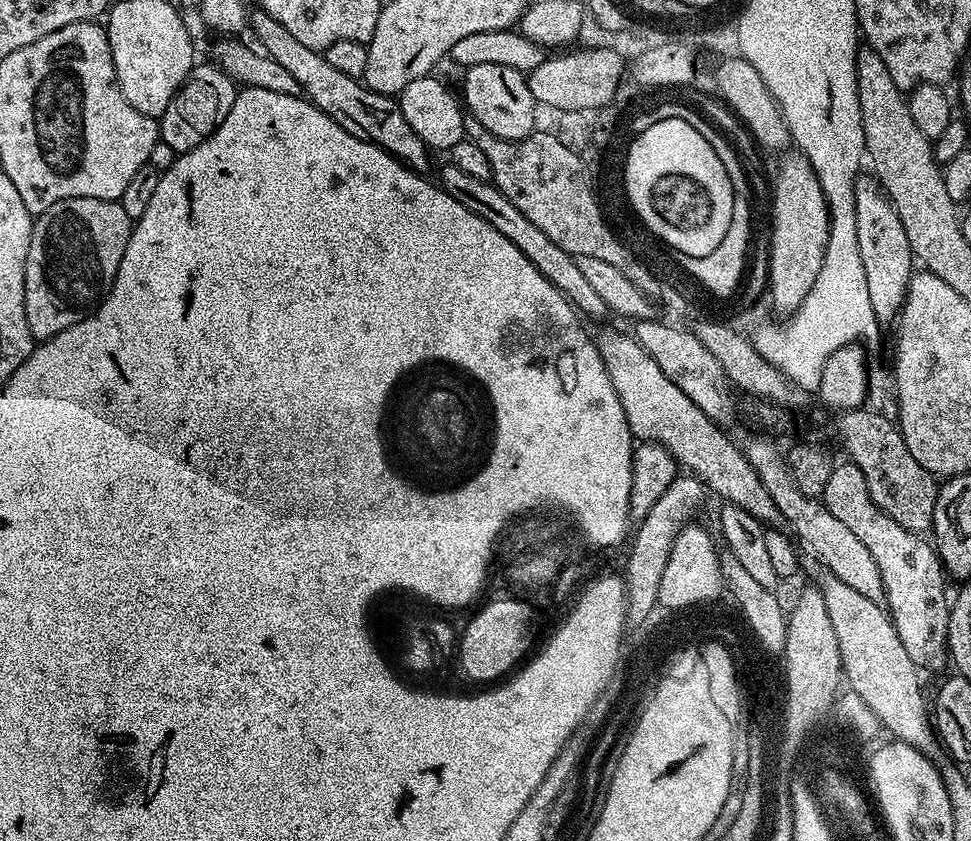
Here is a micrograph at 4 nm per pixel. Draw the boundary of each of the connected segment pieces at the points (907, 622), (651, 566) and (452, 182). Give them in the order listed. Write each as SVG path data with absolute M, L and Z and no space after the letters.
M851 462L843 463L837 463L833 467L830 482L826 482L822 502L828 507L830 514L834 514L834 518L841 520L866 545L866 550L870 550L874 562L878 562L878 574L884 587L883 603L886 605L888 615L892 617L892 625L898 630L898 638L902 638L902 646L906 646L906 654L910 654L910 662L914 662L917 669L925 673L940 672L944 667L947 669L950 664L948 655L950 596L944 593L946 573L940 563L940 557L936 555L935 547L923 535L898 526L894 518L887 516L870 498L866 490L866 478L862 478L862 470L858 470L858 466Z
M691 474L677 475L662 498L658 500L646 514L644 520L639 521L640 528L631 537L632 550L628 556L628 569L623 573L623 580L634 580L634 582L644 582L644 584L658 584L662 578L662 570L666 570L666 562L670 558L670 550L674 538L689 523L688 520L704 504L706 489L703 481L699 477Z
M444 162L440 168L438 183L445 192L458 198L458 202L462 202L462 206L466 206L466 210L474 210L474 214L478 214L478 218L486 218L486 222L490 222L490 226L494 226L494 230L498 230L498 234L506 234L506 238L510 238L510 242L514 242L514 246L518 246L518 250L522 250L522 254L526 254L526 258L530 258L530 262L536 265L537 270L559 292L563 292L568 297L577 313L583 314L585 317L588 315L592 320L600 320L603 316L609 315L606 302L602 302L601 296L591 288L590 281L584 277L582 270L578 270L576 257L571 256L566 250L562 250L561 246L558 246L553 239L538 230L537 226L534 226L514 206L513 202L510 202L506 195L502 194L502 190L496 188L492 180L474 178L471 174L458 170L458 166Z

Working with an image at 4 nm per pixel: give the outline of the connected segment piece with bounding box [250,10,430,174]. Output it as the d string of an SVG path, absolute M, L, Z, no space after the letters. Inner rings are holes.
M263 10L251 13L250 32L260 39L259 47L266 55L274 62L278 62L278 66L282 66L298 81L300 91L307 100L318 106L318 110L334 118L334 122L338 122L342 130L355 136L363 136L365 140L384 148L404 167L421 174L427 173L430 149L422 142L422 138L418 138L418 134L414 134L414 126L406 122L402 110L393 97L372 92L360 80L334 70L334 66L326 62L323 51L302 46L302 42L298 42L298 38L294 38L294 34L290 34L290 30L282 26L282 22L270 18L270 14L266 14Z

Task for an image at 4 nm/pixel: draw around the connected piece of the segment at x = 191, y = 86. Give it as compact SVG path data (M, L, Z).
M197 63L193 67L185 78L184 85L174 94L170 106L166 106L164 113L158 117L160 139L178 154L189 152L198 146L198 142L206 139L220 125L222 118L230 114L230 106L234 106L237 85L215 63L207 63Z

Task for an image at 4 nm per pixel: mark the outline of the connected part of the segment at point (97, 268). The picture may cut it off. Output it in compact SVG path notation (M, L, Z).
M66 198L62 202L54 202L54 206L50 206L35 217L30 234L30 254L26 254L26 274L24 275L24 309L33 341L49 340L54 334L74 326L89 315L108 295L108 290L112 287L114 278L118 274L118 266L122 266L122 254L126 254L126 242L130 242L133 223L134 221L126 214L126 210L122 210L119 200L103 200L102 198Z

